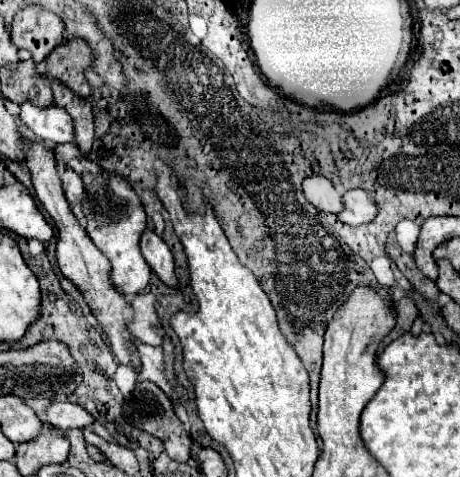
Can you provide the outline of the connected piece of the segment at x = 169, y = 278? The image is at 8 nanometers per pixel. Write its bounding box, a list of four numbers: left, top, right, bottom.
[141,230,179,288]

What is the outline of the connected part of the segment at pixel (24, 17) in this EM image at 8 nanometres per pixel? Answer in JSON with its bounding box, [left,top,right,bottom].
[11,6,65,62]

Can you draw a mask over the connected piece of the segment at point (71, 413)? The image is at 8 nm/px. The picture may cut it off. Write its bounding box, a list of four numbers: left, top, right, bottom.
[47,402,95,432]

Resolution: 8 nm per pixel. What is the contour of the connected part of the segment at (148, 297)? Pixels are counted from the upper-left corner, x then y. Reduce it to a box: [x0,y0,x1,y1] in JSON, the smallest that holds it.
[127,294,163,346]

